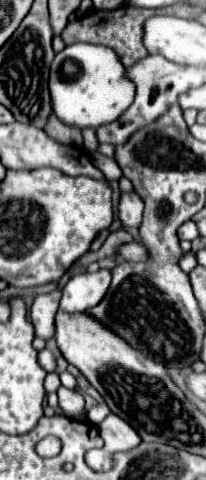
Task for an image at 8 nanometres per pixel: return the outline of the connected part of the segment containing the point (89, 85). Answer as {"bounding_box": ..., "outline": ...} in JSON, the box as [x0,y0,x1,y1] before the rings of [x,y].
{"bounding_box":[49,44,135,130],"outline":[[[71,44],[53,58],[49,92],[53,114],[63,124],[83,130],[115,122],[133,104],[135,84],[127,78],[127,68],[121,64],[113,48],[97,44]]]}

